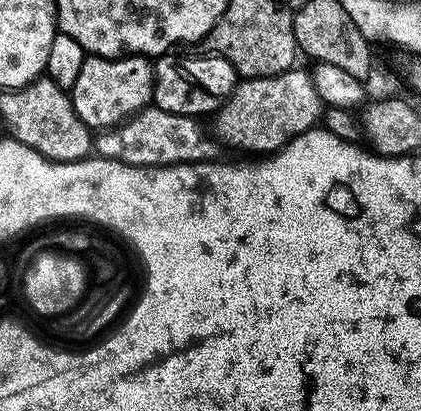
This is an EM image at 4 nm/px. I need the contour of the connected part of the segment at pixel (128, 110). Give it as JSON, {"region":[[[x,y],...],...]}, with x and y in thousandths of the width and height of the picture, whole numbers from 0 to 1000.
{"region":[[[340,136],[290,141],[200,139],[183,204],[164,221],[169,251],[192,292],[219,319],[242,321],[314,290],[333,268],[361,255],[368,224],[368,175],[361,153]]]}

